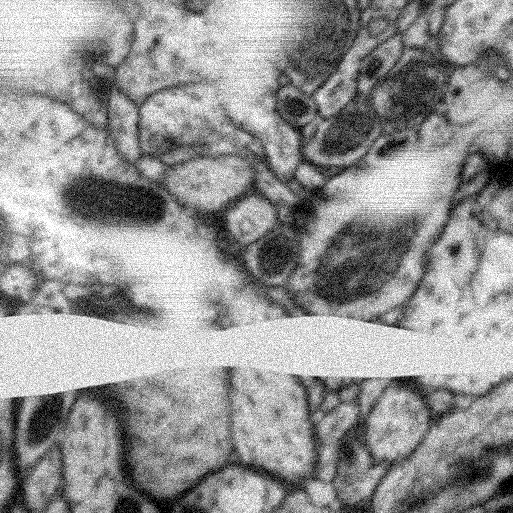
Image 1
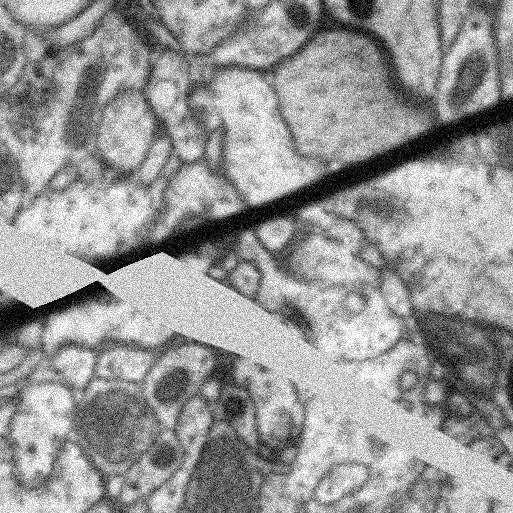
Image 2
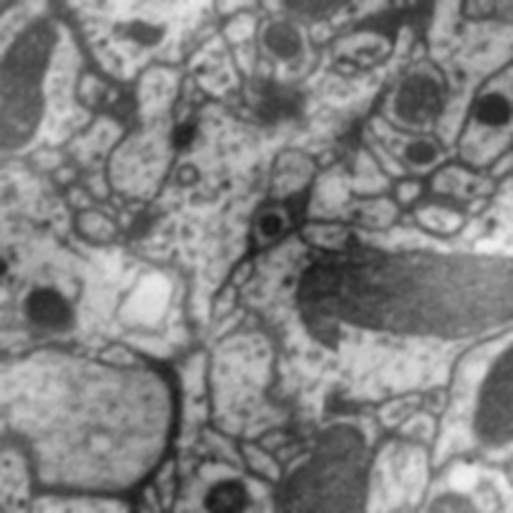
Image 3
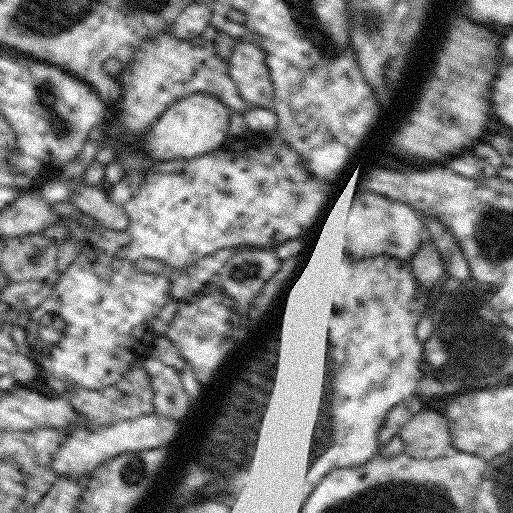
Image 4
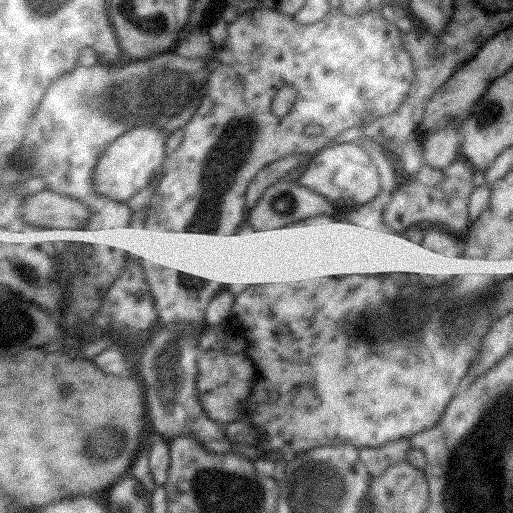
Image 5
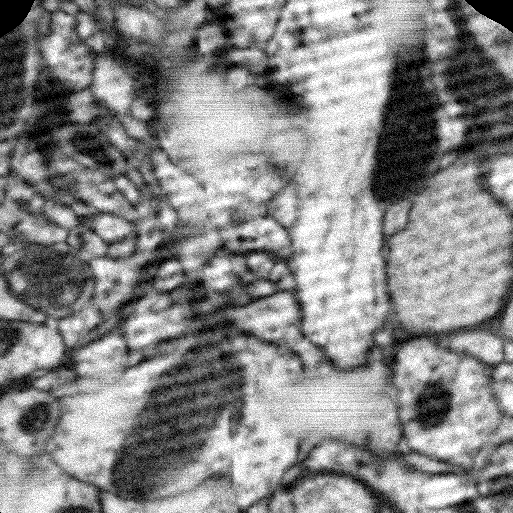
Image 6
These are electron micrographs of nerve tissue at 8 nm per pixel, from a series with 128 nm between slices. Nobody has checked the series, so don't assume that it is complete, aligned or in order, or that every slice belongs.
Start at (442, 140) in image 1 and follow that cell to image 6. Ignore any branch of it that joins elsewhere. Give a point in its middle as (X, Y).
(103, 360)

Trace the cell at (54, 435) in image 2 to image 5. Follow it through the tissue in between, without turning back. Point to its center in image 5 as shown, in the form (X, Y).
(499, 121)

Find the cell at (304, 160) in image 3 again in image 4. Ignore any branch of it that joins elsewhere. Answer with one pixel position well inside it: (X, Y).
(187, 283)

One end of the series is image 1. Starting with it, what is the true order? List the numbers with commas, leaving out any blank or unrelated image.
1, 2, 6, 3, 4, 5

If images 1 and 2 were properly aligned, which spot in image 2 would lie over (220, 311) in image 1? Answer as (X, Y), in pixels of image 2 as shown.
(291, 177)

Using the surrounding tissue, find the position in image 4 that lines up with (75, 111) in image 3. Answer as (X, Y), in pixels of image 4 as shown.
(127, 57)

